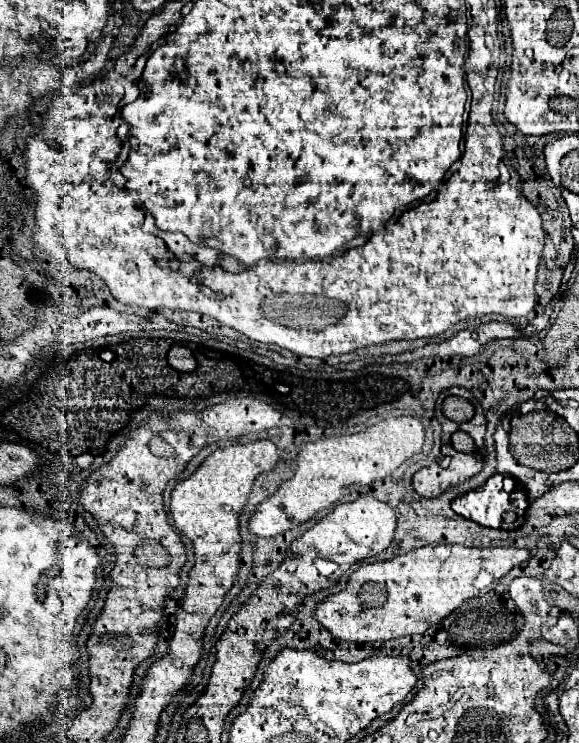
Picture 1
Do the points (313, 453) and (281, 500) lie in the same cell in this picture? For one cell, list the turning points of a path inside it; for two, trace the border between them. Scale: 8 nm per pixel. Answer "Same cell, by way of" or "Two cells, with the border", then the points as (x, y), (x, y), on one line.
Same cell, by way of (306, 482)

